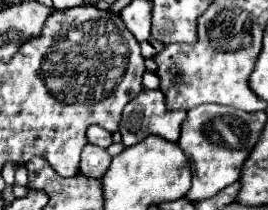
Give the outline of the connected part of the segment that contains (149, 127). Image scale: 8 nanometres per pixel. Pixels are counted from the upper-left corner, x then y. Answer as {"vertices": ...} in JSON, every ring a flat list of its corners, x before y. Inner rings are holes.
{"vertices":[[142,90,138,98,126,104,122,114,122,144,134,146,146,136,160,136,164,140,176,142,180,136,180,126,186,118,186,110,166,108,160,90]]}

